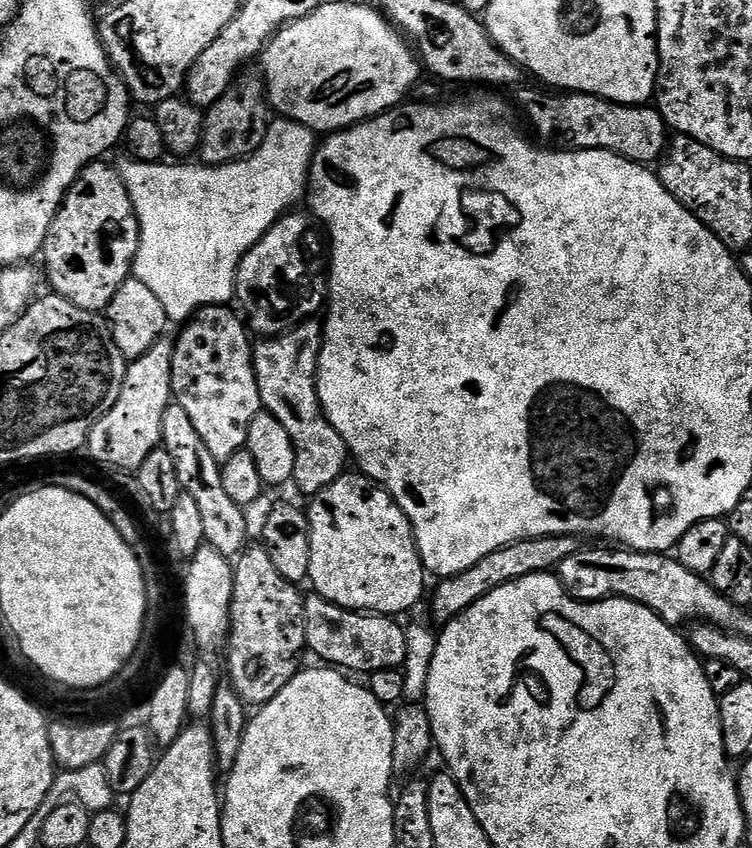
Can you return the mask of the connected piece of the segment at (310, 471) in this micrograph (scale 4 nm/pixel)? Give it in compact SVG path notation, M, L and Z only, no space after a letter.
M308 318L280 336L261 339L255 345L252 353L252 360L256 363L256 381L260 390L261 405L274 418L278 418L278 422L282 422L282 426L286 426L286 434L290 434L290 438L294 442L296 457L294 458L294 474L291 483L297 484L308 498L317 496L319 492L326 490L326 486L333 484L339 476L345 475L347 468L344 467L350 464L350 453L346 442L340 437L338 430L334 430L334 426L330 426L318 398L316 371L323 341L324 330L321 321Z

